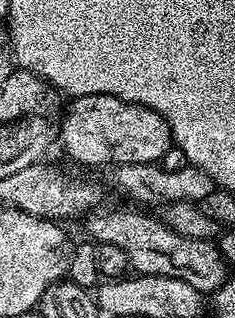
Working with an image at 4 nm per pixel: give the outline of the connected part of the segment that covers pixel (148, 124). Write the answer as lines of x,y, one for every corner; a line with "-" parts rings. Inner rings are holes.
91,94
90,96
75,96
67,103
58,123
58,142
64,145
64,150
70,157
84,164
111,167
113,164
156,164
161,161
164,153
172,145
172,133
166,120
149,106
139,106
126,100
118,100
118,96

